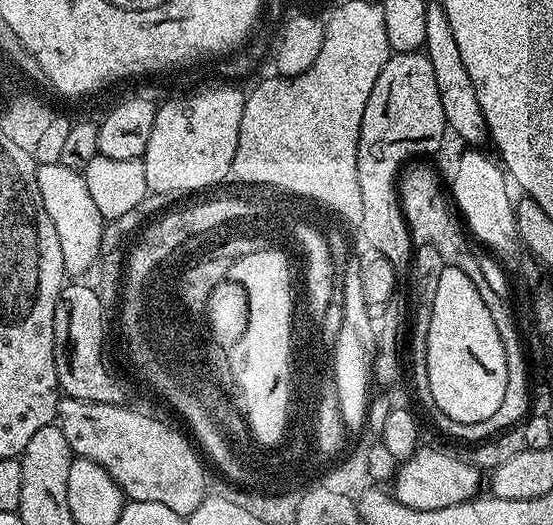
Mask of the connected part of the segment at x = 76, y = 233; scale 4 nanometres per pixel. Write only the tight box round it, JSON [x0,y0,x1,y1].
[36,163,105,276]

